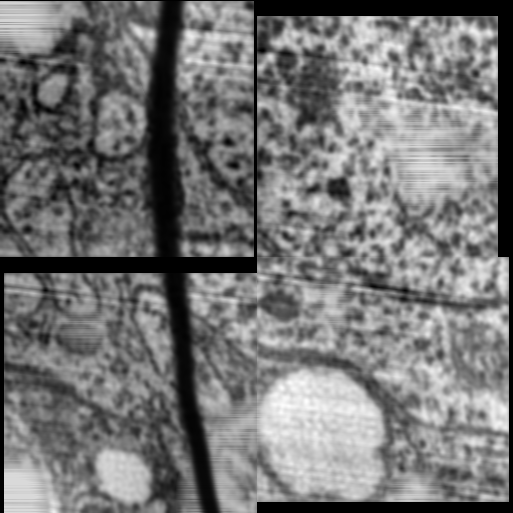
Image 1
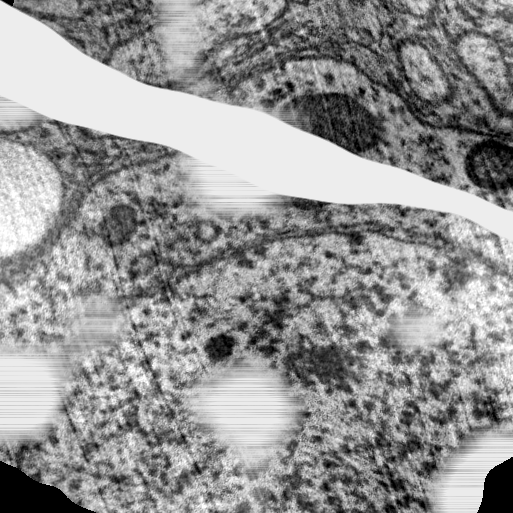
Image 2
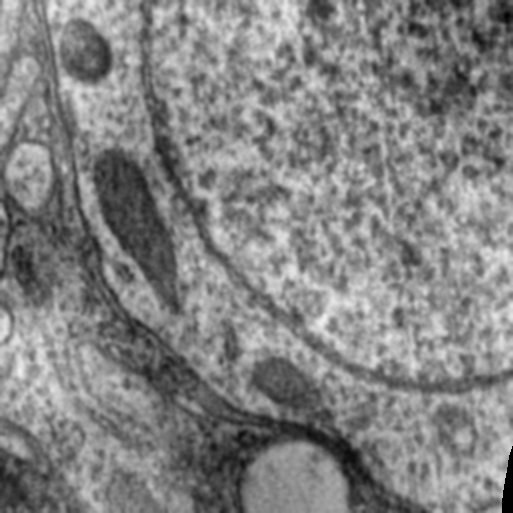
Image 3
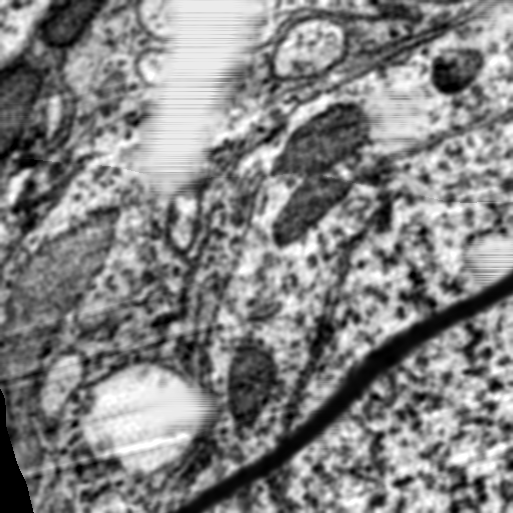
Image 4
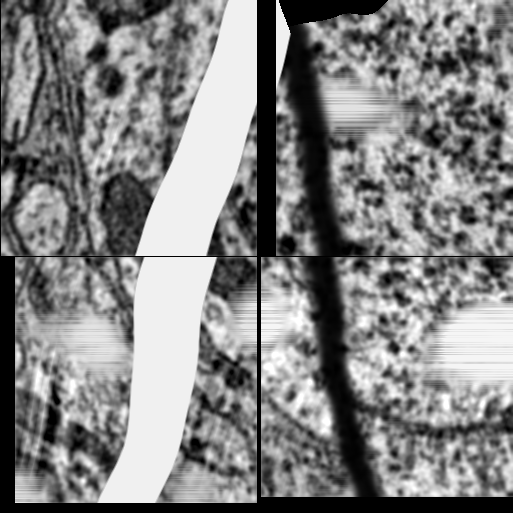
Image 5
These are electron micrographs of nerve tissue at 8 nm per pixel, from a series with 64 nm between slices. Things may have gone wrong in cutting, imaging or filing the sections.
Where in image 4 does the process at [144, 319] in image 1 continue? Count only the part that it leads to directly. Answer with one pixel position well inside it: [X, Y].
[185, 209]

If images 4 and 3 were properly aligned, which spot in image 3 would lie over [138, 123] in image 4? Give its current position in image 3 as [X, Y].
[38, 365]

